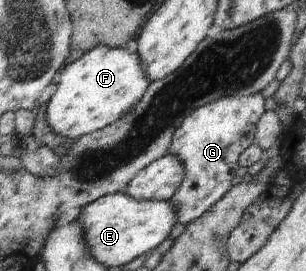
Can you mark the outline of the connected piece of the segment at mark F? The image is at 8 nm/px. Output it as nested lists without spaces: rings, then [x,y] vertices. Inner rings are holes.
[[[98,45],[59,72],[55,93],[46,104],[47,123],[58,136],[72,140],[86,136],[127,115],[141,101],[149,84],[136,53]]]

